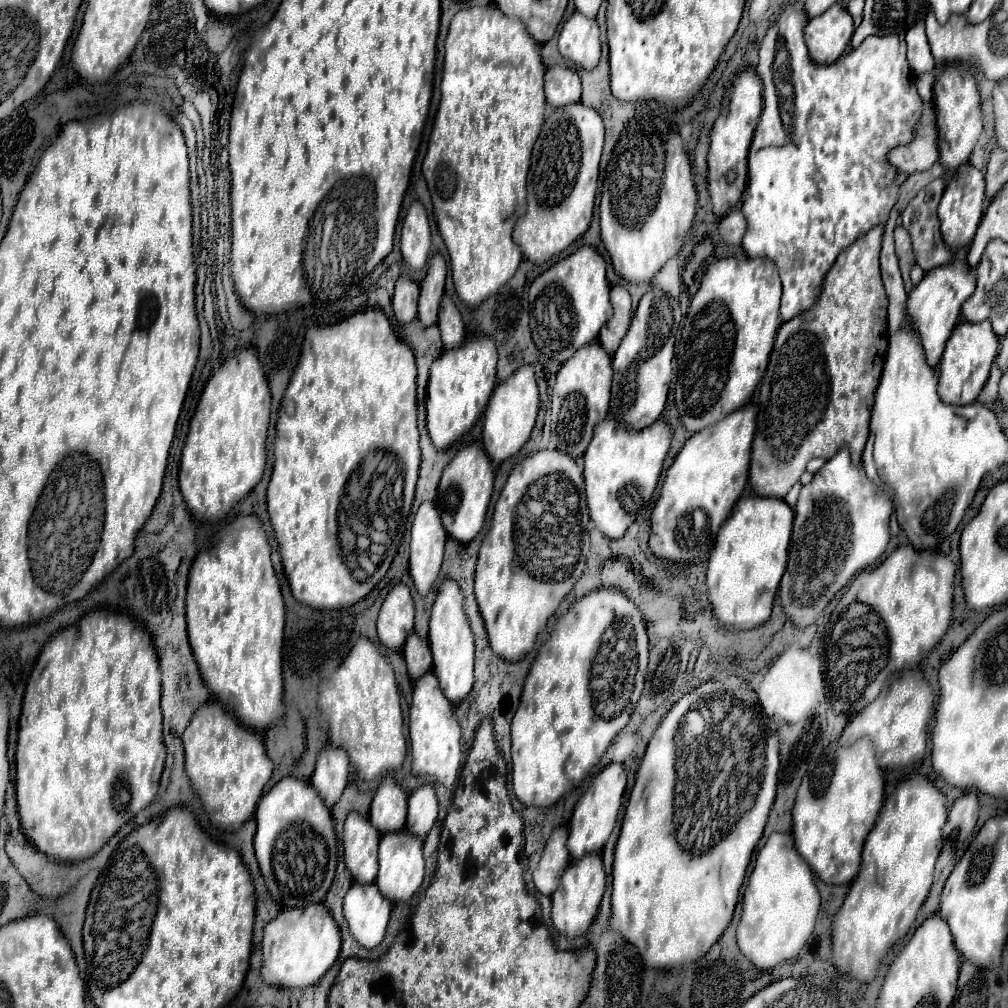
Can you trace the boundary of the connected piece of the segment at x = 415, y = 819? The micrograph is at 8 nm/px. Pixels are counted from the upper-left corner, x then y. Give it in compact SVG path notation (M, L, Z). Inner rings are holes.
M424 784L418 790L414 790L408 798L406 830L420 838L426 838L436 818L438 818L438 800L434 788L430 784Z

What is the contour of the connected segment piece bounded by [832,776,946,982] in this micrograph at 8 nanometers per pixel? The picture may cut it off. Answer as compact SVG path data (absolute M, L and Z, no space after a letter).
M912 776L902 782L892 796L886 798L876 826L866 838L862 866L852 888L836 912L832 926L832 962L838 972L860 982L874 980L888 950L898 944L910 930L920 906L924 904L932 882L934 864L942 850L942 828L946 824L946 796L924 776Z

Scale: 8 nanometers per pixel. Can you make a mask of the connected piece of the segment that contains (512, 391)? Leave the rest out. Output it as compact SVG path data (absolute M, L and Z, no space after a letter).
M524 366L516 370L506 382L496 386L484 412L484 430L482 430L482 442L492 462L500 464L508 460L528 442L530 432L536 424L538 408L540 408L540 398L538 398L538 384L532 366Z

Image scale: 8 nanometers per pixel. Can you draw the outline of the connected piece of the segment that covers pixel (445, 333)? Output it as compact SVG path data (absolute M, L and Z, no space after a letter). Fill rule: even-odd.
M450 296L442 298L438 328L442 332L442 342L444 342L446 350L458 348L464 342L464 336L466 336L464 322L462 322L462 316L460 316L460 312Z

